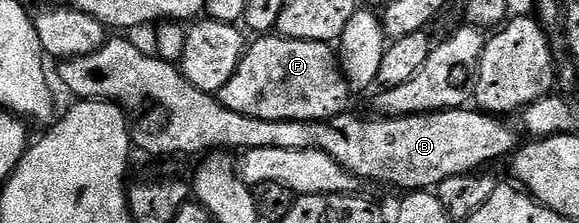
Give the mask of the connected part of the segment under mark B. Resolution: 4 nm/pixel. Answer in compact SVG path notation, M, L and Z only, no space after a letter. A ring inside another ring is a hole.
M114 35L107 40L105 45L101 45L96 51L92 51L86 55L79 57L68 57L61 62L62 65L58 69L58 77L62 80L62 85L70 93L75 93L75 98L84 101L113 101L119 109L127 114L138 116L138 126L135 124L132 129L132 145L135 150L138 149L142 153L151 153L154 157L166 157L169 153L183 153L186 157L194 157L197 153L205 154L207 151L245 151L248 149L259 149L260 147L284 147L288 151L300 151L301 149L315 149L316 151L324 151L324 155L332 155L332 159L336 159L336 163L340 163L340 167L344 167L352 176L361 179L363 182L375 181L378 185L391 185L394 189L402 189L401 191L430 191L440 183L444 183L444 179L452 179L452 175L464 175L481 170L489 161L498 161L501 157L509 158L511 154L519 148L518 133L509 125L509 120L503 119L498 115L483 113L474 107L465 109L442 109L439 113L417 113L411 117L384 117L381 115L373 115L374 117L357 117L353 111L341 113L340 116L332 118L331 121L269 121L268 119L251 119L248 115L240 115L236 111L228 111L228 107L224 107L224 103L218 101L217 96L200 91L200 87L196 87L192 83L188 83L188 79L180 72L179 66L173 61L166 61L164 58L155 55L153 52L145 53L138 45L133 45L129 41L129 36Z

